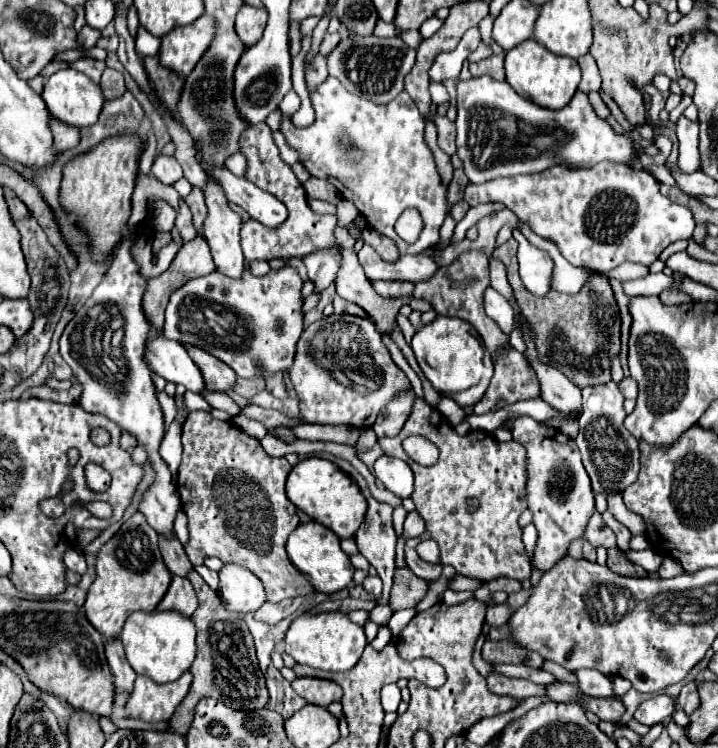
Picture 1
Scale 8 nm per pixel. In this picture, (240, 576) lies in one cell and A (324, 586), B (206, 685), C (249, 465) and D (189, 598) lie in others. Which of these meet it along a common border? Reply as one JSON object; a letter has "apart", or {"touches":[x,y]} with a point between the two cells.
{"A":"apart","B":{"touches":[225,607]},"C":{"touches":[252,575]},"D":"apart"}

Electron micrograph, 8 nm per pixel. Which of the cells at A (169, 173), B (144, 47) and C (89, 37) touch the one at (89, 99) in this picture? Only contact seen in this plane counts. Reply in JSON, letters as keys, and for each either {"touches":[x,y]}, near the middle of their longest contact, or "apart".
{"A":"apart","B":"apart","C":"apart"}

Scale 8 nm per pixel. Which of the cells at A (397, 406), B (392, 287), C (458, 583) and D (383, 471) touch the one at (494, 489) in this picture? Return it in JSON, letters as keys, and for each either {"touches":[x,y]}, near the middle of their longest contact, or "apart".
{"A":{"touches":[403,423]},"B":"apart","C":{"touches":[470,576]},"D":{"touches":[409,468]}}

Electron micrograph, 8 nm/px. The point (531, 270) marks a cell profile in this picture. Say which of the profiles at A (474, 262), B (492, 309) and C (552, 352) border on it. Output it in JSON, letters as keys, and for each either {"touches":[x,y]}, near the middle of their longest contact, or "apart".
{"A":"apart","B":"apart","C":{"touches":[519,273]}}

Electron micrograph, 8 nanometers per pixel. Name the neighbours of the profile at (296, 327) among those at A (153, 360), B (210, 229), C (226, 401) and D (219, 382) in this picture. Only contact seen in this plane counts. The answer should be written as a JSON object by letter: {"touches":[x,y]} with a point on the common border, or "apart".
{"A":{"touches":[174,340]},"B":{"touches":[230,276]},"C":"apart","D":{"touches":[213,356]}}

